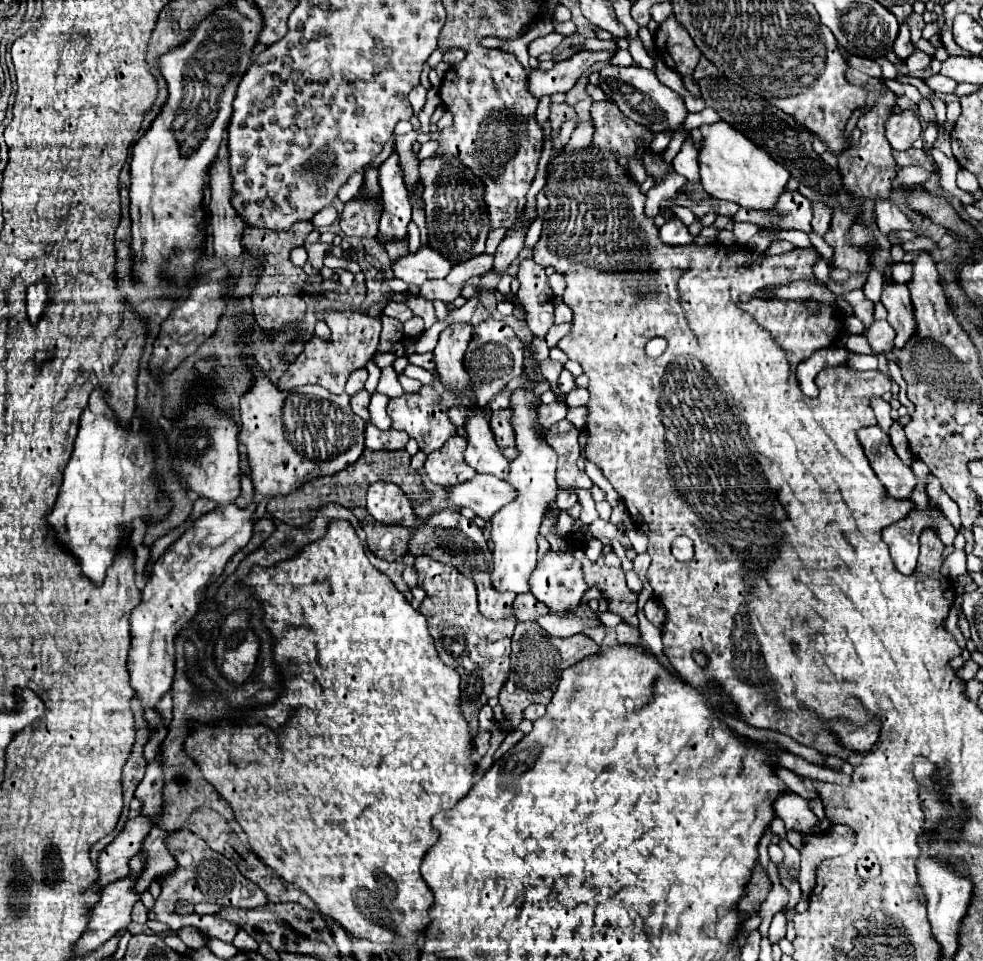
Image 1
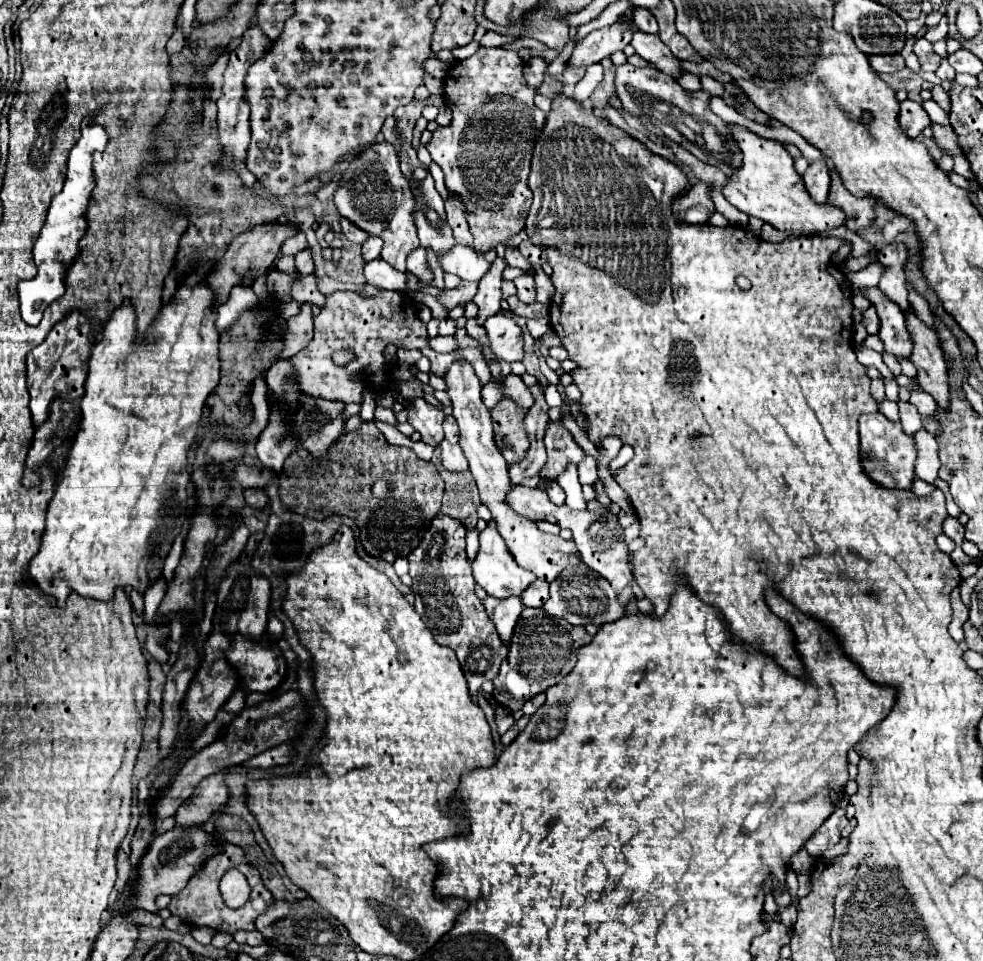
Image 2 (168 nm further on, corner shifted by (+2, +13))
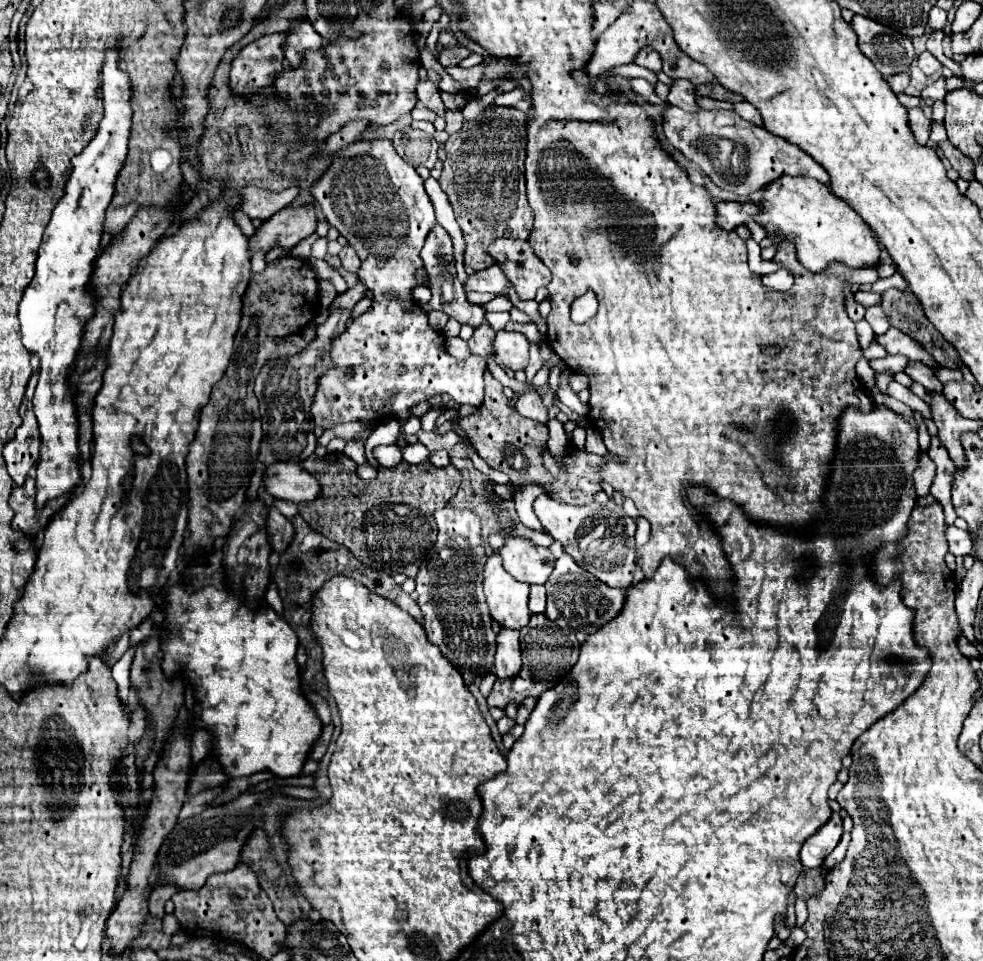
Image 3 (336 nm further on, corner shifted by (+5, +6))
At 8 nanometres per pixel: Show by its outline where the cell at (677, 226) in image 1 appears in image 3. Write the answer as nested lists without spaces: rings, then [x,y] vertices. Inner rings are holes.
[[[719,202],[717,204],[717,224],[723,230],[735,230],[737,226],[745,226],[749,220],[755,220],[757,204],[739,204],[739,202]]]

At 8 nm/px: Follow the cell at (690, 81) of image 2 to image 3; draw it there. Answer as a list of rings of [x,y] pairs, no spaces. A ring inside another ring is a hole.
[[[696,96],[696,102],[699,107],[706,110],[717,110],[717,109],[733,110],[733,105],[730,102],[715,100],[708,96],[705,97]]]

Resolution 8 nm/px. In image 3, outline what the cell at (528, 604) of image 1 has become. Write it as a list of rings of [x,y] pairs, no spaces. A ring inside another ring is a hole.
[[[531,586],[529,610],[531,610],[533,614],[545,612],[545,588],[543,588],[543,586]]]

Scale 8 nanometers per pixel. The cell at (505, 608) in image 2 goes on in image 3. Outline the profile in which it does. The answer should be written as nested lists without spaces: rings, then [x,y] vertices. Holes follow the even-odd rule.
[[[501,630],[497,636],[497,654],[495,654],[495,674],[499,680],[507,680],[517,676],[521,670],[521,648],[519,648],[519,632]]]

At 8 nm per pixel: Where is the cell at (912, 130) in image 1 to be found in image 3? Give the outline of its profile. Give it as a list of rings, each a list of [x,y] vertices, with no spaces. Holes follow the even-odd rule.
[[[911,108],[909,110],[909,126],[913,130],[913,136],[919,144],[925,144],[929,140],[929,132],[931,132],[931,122],[925,118],[921,108]]]

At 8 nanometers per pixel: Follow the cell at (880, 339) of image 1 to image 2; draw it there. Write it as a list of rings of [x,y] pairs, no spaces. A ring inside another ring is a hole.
[[[852,289],[853,294],[861,294],[870,299],[870,303],[876,307],[880,317],[880,331],[878,337],[884,343],[884,351],[896,355],[896,357],[910,357],[912,351],[912,339],[904,325],[904,315],[898,311],[900,307],[890,301],[880,289]]]

